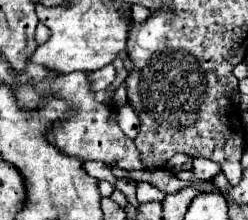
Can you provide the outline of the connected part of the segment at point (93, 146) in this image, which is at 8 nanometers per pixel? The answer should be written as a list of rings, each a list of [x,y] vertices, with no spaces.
[[[86,72],[62,74],[62,76],[52,78],[52,80],[42,80],[42,82],[36,82],[36,84],[16,88],[16,98],[18,98],[18,102],[24,110],[38,108],[40,102],[48,94],[54,94],[54,96],[70,102],[76,110],[76,114],[70,120],[54,124],[52,130],[48,132],[48,140],[58,150],[62,150],[68,156],[76,156],[84,162],[90,158],[90,160],[100,160],[108,166],[118,166],[118,168],[124,168],[124,170],[144,170],[144,164],[140,162],[140,154],[138,154],[134,142],[120,130],[120,126],[116,122],[116,112],[108,104],[94,102],[94,92],[90,88]]]

